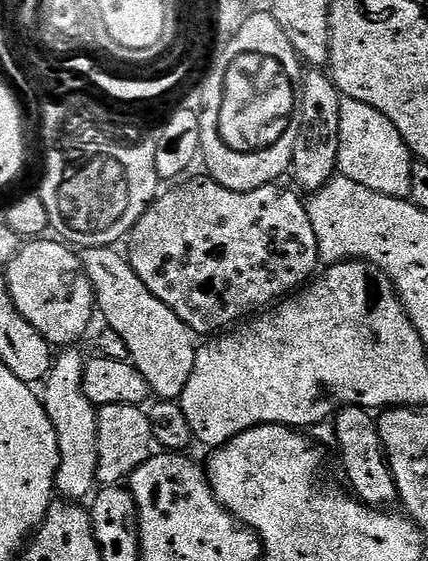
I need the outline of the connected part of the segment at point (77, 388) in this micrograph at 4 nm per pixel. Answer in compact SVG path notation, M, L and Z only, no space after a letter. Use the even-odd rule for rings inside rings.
M75 348L64 349L60 353L63 355L60 358L58 355L52 361L51 373L45 379L45 385L42 387L44 390L41 390L42 404L47 409L49 420L57 432L59 467L57 468L57 476L55 477L55 488L67 500L90 499L99 482L99 477L97 476L97 424L99 423L99 415L97 413L97 407L89 400L89 396L85 396L85 388L83 387L85 358L84 355L79 355L77 351L78 349Z

